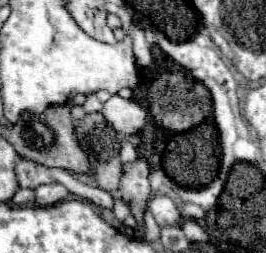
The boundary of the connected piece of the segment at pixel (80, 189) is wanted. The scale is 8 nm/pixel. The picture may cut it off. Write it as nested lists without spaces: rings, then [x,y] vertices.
[[[19,159],[17,161],[17,179],[19,179],[19,187],[31,187],[31,189],[35,189],[43,183],[61,183],[71,193],[85,197],[103,209],[113,209],[115,197],[93,197],[93,187],[81,183],[73,173],[69,173],[65,169],[45,167],[45,165],[39,165],[35,161]]]

